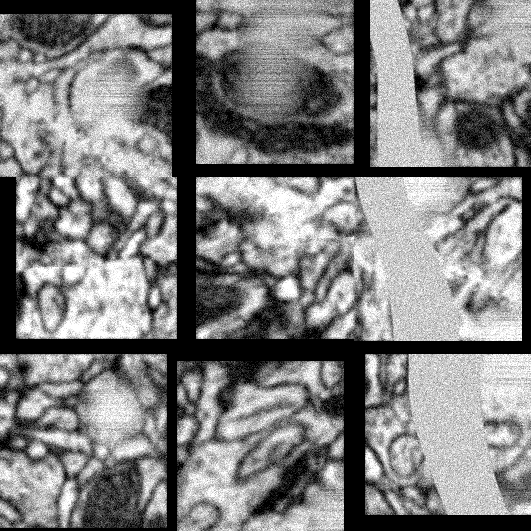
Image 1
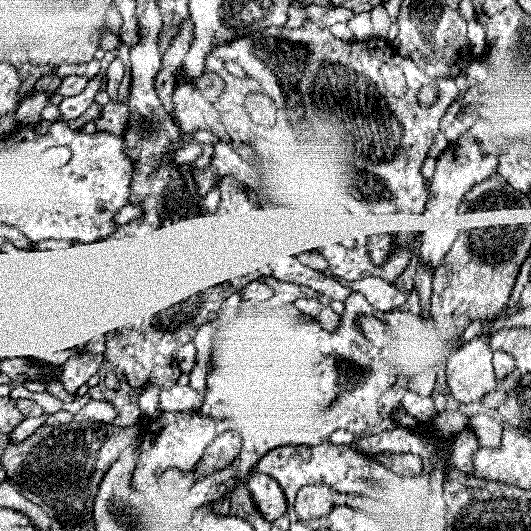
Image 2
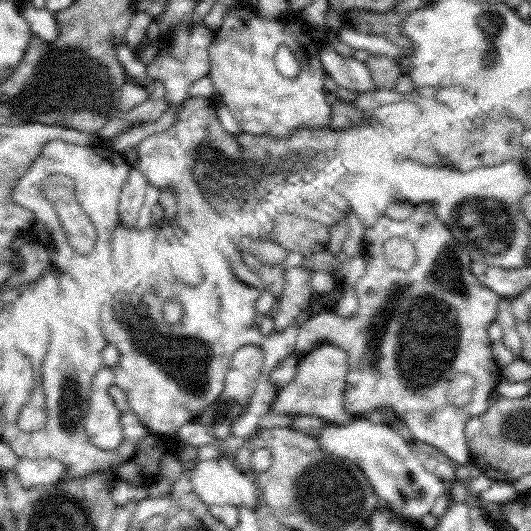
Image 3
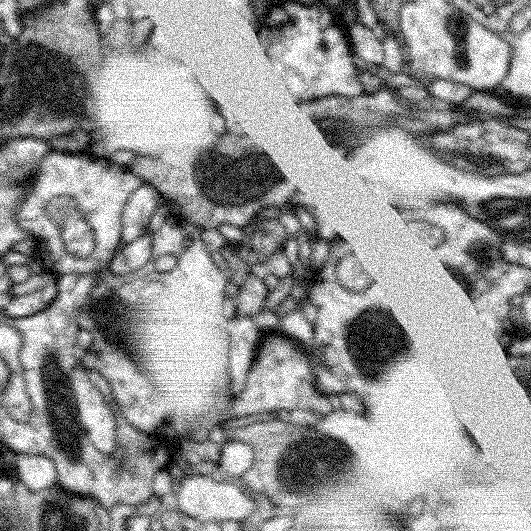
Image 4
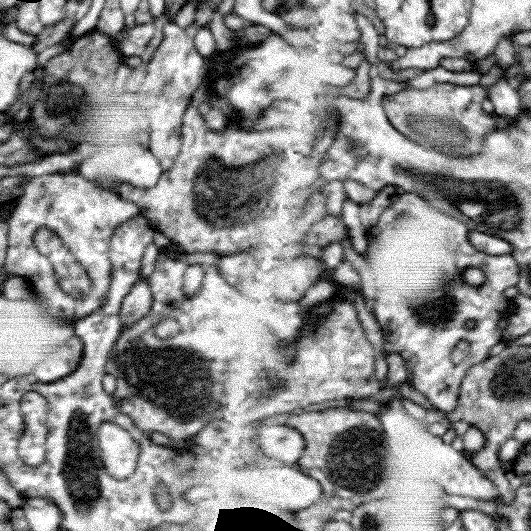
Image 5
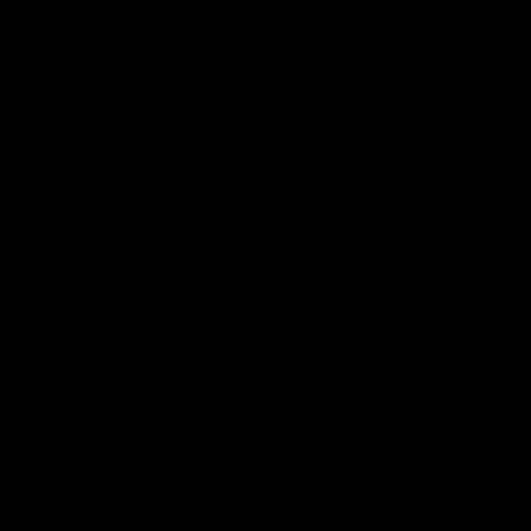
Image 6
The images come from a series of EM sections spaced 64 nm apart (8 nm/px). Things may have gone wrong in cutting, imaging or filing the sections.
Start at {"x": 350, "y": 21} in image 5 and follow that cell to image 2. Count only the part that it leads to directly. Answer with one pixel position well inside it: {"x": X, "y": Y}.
{"x": 72, "y": 107}

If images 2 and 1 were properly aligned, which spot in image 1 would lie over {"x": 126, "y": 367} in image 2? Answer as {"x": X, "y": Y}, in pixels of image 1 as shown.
{"x": 137, "y": 396}

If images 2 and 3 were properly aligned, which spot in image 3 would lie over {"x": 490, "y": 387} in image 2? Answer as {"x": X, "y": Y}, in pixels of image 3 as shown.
{"x": 203, "y": 499}

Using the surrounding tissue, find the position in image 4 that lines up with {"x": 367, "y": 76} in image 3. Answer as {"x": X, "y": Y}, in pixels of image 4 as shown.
{"x": 383, "y": 58}

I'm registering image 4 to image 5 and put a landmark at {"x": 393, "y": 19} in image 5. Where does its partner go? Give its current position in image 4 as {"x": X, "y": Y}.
{"x": 419, "y": 49}

